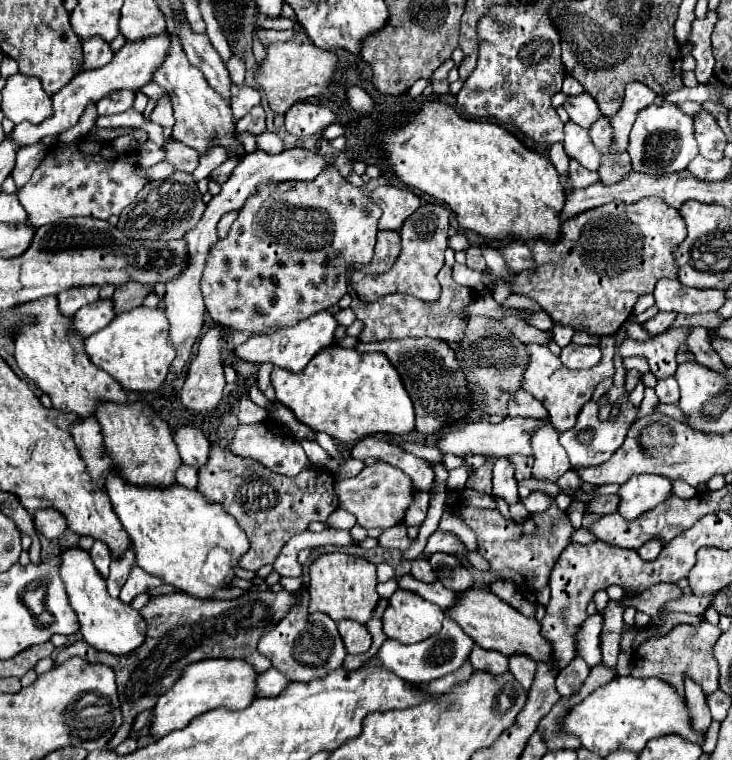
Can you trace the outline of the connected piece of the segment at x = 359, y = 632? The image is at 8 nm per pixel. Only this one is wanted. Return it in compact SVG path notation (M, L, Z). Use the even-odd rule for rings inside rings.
M340 620L338 632L344 640L348 654L364 654L372 644L372 636L366 630L366 626L356 620Z

